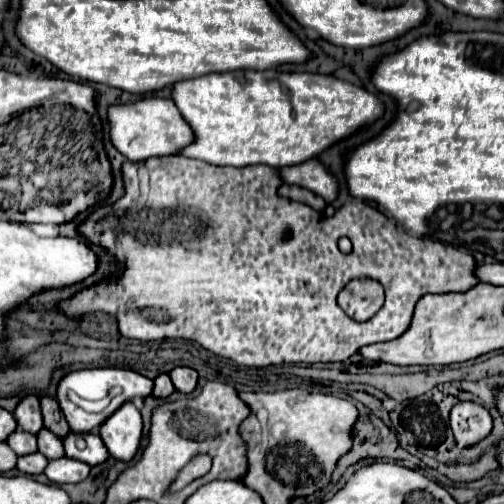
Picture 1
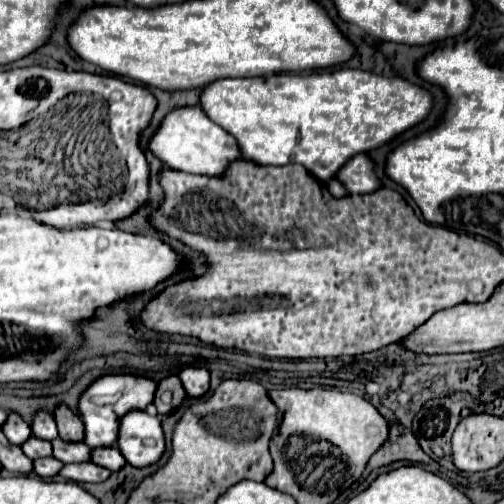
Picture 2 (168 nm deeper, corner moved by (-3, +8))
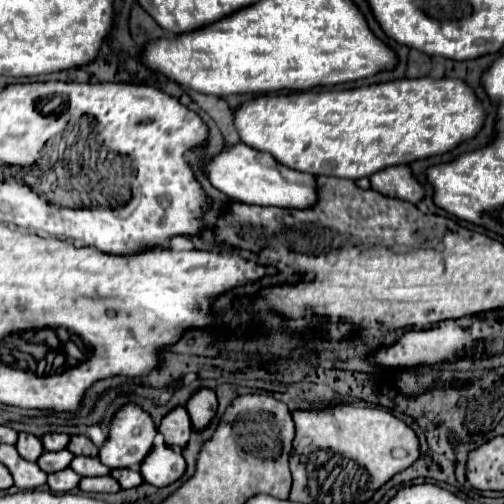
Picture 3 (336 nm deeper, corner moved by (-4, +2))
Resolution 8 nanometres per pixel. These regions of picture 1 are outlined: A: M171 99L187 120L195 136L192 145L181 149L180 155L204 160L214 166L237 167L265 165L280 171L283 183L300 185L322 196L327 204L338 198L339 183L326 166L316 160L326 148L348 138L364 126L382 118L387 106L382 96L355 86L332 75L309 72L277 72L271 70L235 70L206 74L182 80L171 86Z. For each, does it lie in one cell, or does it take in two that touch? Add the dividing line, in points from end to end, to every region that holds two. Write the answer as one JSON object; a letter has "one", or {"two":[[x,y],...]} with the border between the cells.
{"A":{"two":[[315,159],[311,158],[301,163],[278,169]]}}

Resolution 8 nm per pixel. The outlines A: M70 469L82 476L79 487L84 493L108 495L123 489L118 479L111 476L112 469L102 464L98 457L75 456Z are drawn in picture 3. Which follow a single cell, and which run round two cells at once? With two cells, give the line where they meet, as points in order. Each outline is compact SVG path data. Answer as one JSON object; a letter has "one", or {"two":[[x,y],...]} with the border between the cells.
{"A":{"two":[[110,475],[96,476],[82,477]]}}

